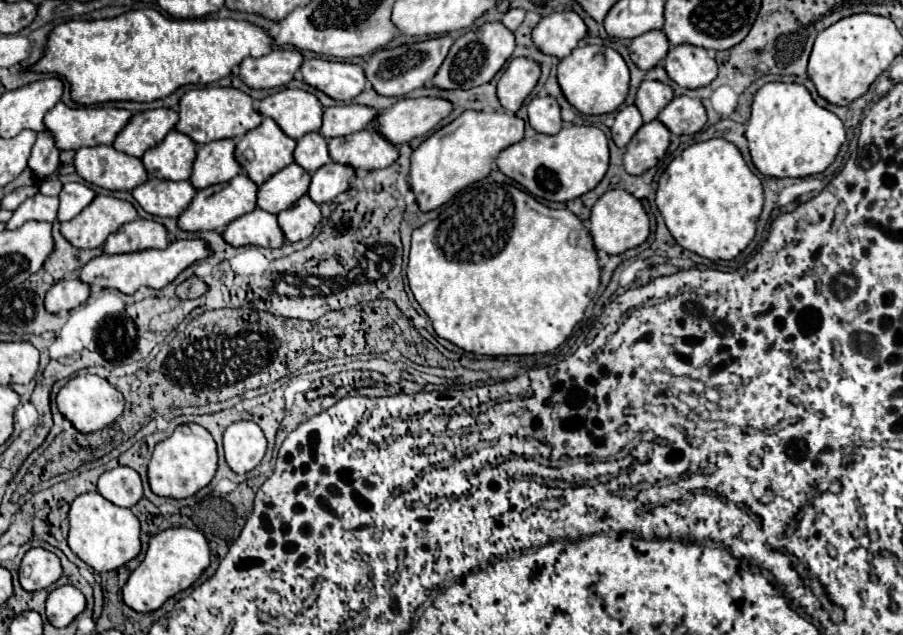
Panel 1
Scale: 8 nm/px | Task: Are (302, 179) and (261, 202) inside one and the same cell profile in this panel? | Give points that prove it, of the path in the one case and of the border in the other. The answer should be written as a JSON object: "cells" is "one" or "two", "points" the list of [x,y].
{"cells":"one","points":[[283,190]]}

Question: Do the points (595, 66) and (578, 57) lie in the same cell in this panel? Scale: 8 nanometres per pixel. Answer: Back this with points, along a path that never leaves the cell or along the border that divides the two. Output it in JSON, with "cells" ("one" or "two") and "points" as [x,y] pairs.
{"cells":"one","points":[[585,63]]}

